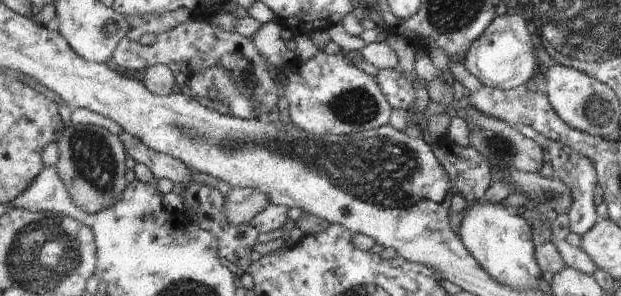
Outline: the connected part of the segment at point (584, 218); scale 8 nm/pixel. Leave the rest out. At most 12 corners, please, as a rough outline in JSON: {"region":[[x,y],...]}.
{"region":[[567,145],[567,160],[551,160],[574,203],[570,230],[582,237],[598,220],[593,161]]}

